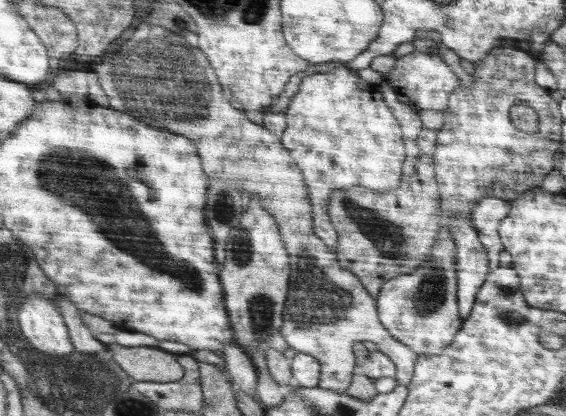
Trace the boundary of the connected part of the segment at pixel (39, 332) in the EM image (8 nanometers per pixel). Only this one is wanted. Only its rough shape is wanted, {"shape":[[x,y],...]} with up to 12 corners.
{"shape":[[41,294],[17,310],[37,351],[71,355],[74,342],[57,309]]}

